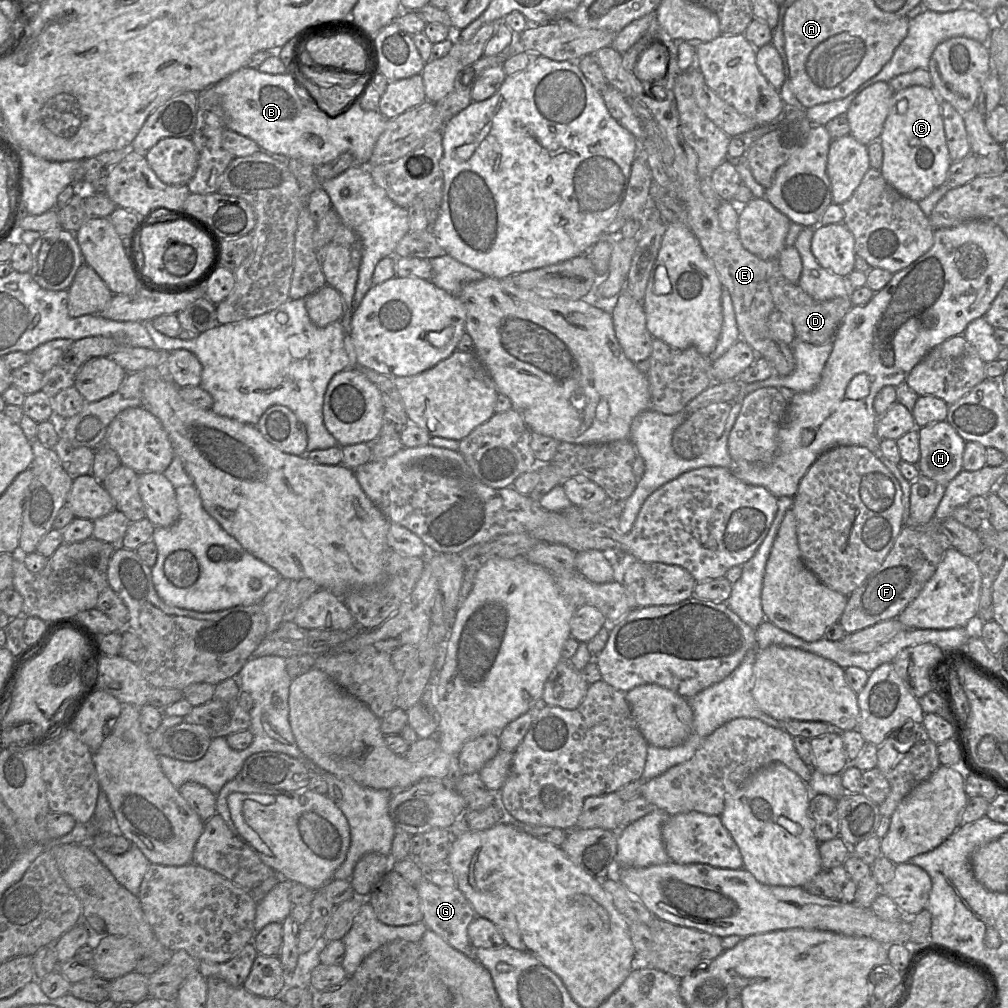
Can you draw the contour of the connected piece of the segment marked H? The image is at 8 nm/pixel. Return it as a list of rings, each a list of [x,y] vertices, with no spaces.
[[[945,420],[918,428],[920,458],[917,468],[920,475],[942,484],[948,484],[961,470],[965,441]]]

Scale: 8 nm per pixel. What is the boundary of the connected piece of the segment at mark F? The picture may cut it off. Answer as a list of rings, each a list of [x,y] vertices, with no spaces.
[[[904,525],[881,566],[848,596],[838,621],[845,633],[851,634],[897,618],[932,577],[945,550],[927,533],[915,529],[915,526]]]

